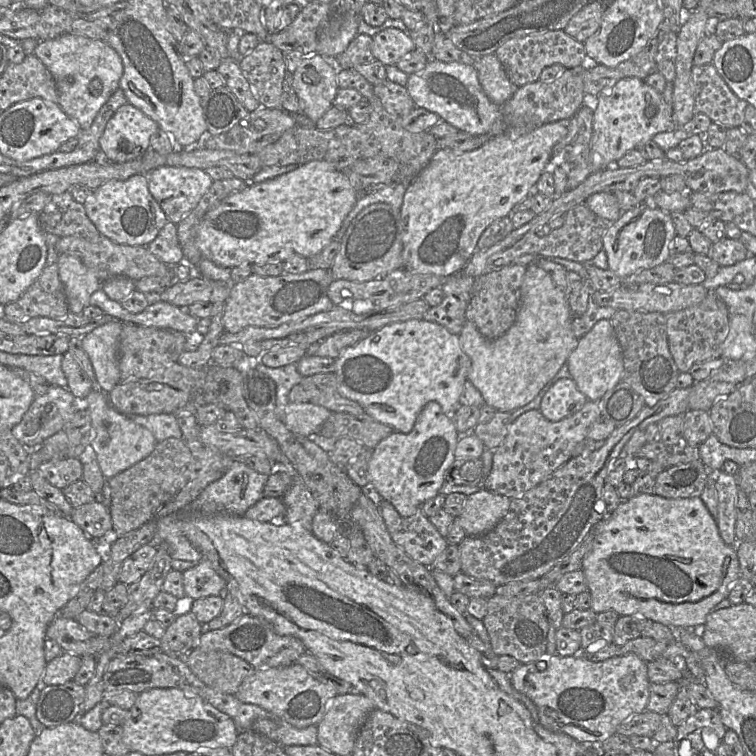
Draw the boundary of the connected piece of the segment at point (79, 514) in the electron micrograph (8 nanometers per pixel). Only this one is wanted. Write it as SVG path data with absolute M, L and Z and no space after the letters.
M97 500L75 507L71 519L92 539L112 530L109 508Z

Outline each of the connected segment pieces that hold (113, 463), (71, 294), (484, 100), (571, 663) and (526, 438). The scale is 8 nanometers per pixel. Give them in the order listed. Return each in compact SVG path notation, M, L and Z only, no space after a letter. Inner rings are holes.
M91 390L85 400L78 401L91 416L92 430L90 445L96 454L97 462L106 479L130 468L152 453L158 440L145 427L135 423L126 415L111 406L108 395L99 390Z
M59 254L57 265L69 312L81 314L90 305L90 296L102 287L102 282L74 255Z
M430 59L425 68L409 75L406 88L415 106L438 114L459 131L472 135L505 133L512 127L524 127L523 116L505 115L502 105L492 102L484 93L474 65Z
M581 653L573 656L554 654L540 656L538 661L546 663L544 670L538 670L536 662L521 664L511 672L511 683L535 704L539 723L551 732L566 734L585 745L601 745L616 734L623 721L647 710L651 685L648 662L635 654L615 656L600 662L591 661Z
M588 400L580 411L558 422L546 419L540 410L520 415L509 427L503 442L494 449L492 469L483 488L514 499L539 485L567 463L576 446L586 440L589 426L602 415L599 402Z

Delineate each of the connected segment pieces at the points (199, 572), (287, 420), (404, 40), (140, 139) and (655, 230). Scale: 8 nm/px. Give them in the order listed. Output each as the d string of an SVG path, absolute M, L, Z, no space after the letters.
M203 557L195 566L183 572L185 594L192 599L221 595L226 591L227 582Z
M291 402L285 410L284 425L295 435L311 437L329 418L331 412L310 402Z
M388 28L373 36L372 54L384 65L396 65L415 49L409 33L397 28Z
M127 102L107 122L99 139L101 155L113 163L125 163L150 149L150 139L159 125Z
M642 204L633 210L622 212L620 218L608 224L603 237L603 250L607 254L609 269L622 279L641 270L650 269L671 258L670 244L676 231L670 217L671 212L650 208Z

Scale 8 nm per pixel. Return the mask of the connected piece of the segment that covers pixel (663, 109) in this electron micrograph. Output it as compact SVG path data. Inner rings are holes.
M629 77L619 80L613 87L602 91L593 113L593 135L590 148L605 161L605 168L617 163L628 151L637 148L662 132L674 131L673 105L668 105L662 93L644 80Z

